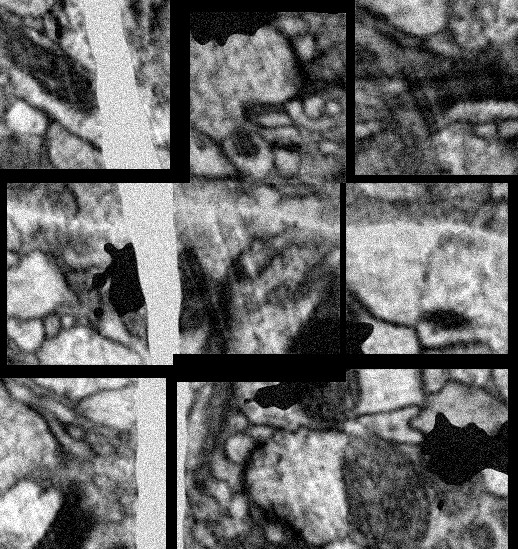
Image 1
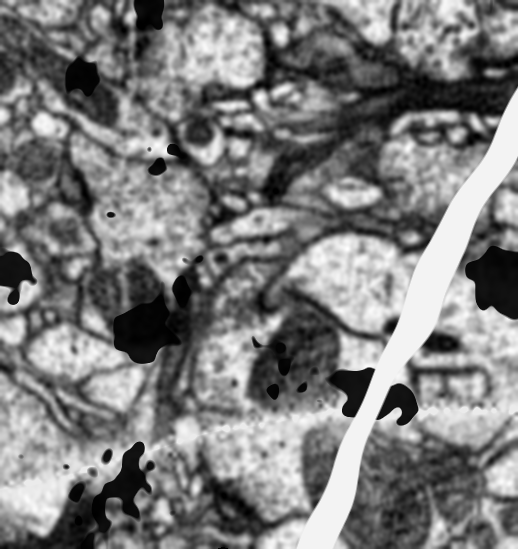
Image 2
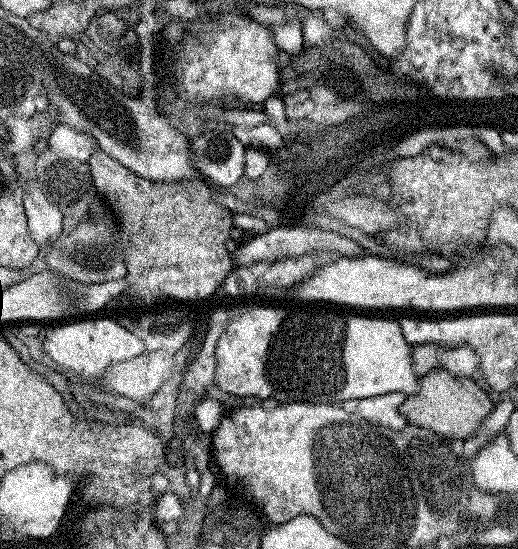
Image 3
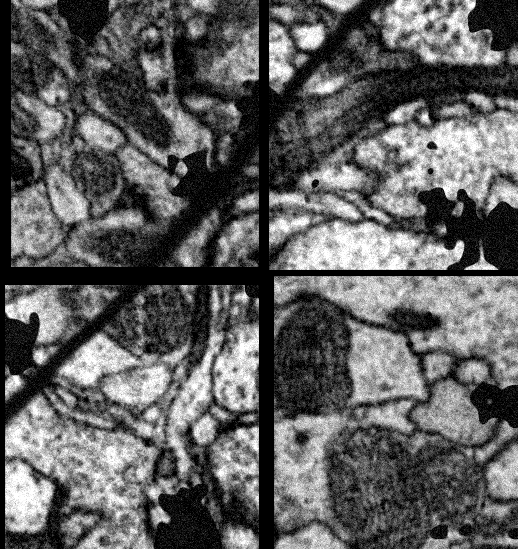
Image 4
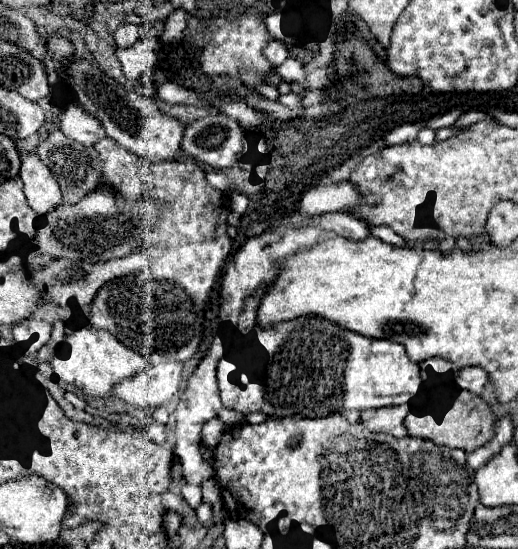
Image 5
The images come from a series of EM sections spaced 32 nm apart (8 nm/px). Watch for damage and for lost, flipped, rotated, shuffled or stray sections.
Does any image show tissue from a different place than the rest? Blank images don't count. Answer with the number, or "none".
none

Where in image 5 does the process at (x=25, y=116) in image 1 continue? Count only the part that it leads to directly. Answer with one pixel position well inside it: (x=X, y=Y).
(x=76, y=124)

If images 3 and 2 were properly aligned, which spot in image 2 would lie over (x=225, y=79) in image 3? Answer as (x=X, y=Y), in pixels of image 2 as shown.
(x=207, y=66)

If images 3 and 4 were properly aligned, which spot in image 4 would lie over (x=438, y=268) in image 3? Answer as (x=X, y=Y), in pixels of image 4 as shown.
(x=437, y=232)

